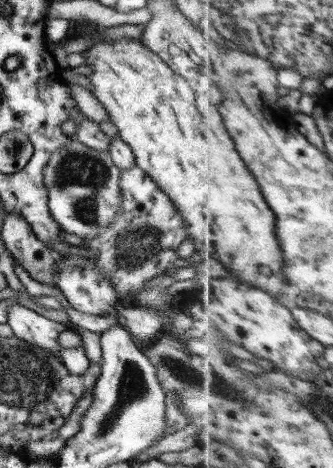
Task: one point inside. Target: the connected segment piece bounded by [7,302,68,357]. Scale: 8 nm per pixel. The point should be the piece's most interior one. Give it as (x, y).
(28, 325)

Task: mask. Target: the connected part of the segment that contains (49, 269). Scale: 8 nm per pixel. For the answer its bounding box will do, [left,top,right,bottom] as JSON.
[2,213,57,286]

